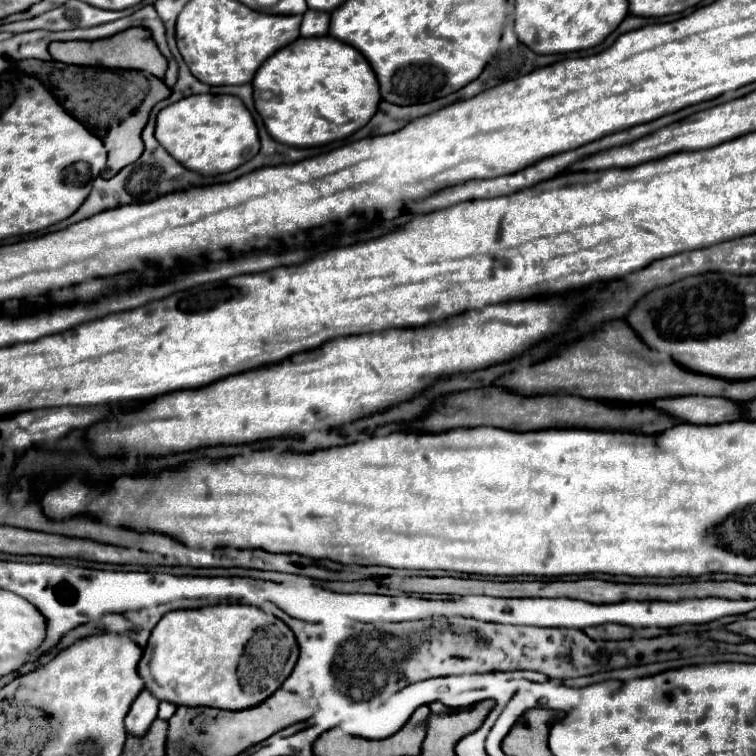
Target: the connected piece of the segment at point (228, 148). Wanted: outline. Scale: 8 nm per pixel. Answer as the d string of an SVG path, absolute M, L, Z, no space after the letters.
M197 94L183 98L157 114L155 138L183 164L201 176L219 176L249 162L259 152L259 136L253 116L235 96Z

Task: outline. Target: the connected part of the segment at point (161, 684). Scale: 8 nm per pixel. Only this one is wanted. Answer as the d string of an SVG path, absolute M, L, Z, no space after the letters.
M243 604L205 606L199 610L175 610L165 614L153 628L151 638L143 650L137 672L157 700L171 702L175 706L211 706L223 710L245 710L263 702L259 692L247 694L239 686L237 662L241 650L253 636L253 630L261 628L273 616L261 608Z

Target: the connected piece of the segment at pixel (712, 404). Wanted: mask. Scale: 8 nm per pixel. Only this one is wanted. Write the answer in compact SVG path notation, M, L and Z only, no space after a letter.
M679 396L671 400L655 400L653 406L683 418L689 424L721 424L747 420L745 408L739 402L715 396Z

